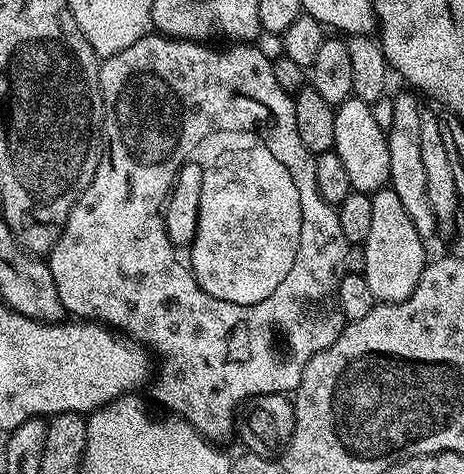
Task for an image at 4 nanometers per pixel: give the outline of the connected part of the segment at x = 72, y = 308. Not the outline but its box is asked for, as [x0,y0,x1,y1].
[46,32,350,444]

